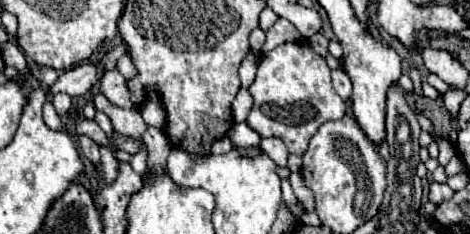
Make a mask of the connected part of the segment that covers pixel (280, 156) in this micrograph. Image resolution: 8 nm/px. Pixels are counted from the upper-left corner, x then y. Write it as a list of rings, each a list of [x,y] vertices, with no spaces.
[[[262,138],[260,146],[278,166],[287,166],[289,153],[284,142],[280,142],[278,138]]]

